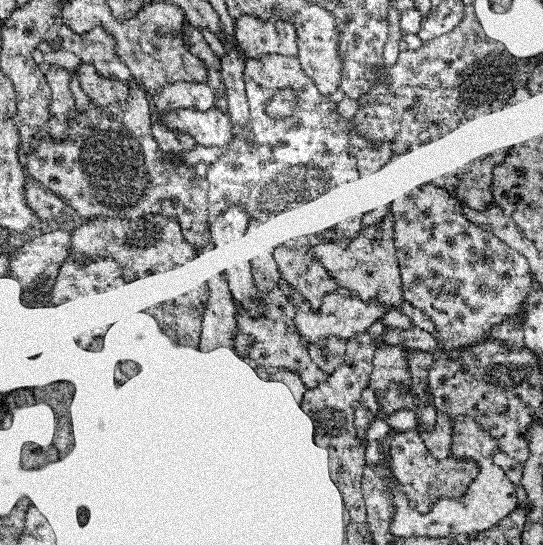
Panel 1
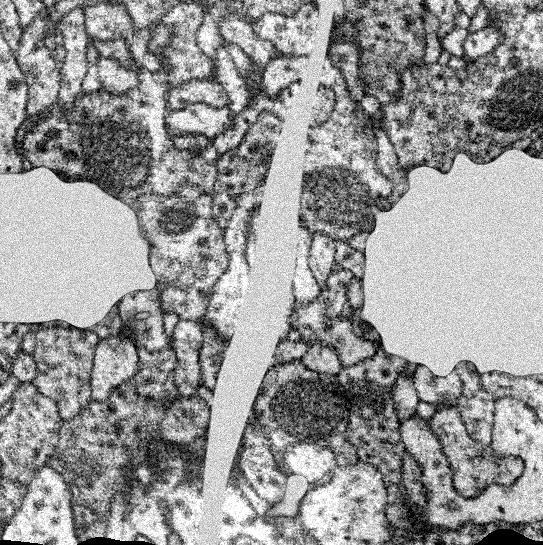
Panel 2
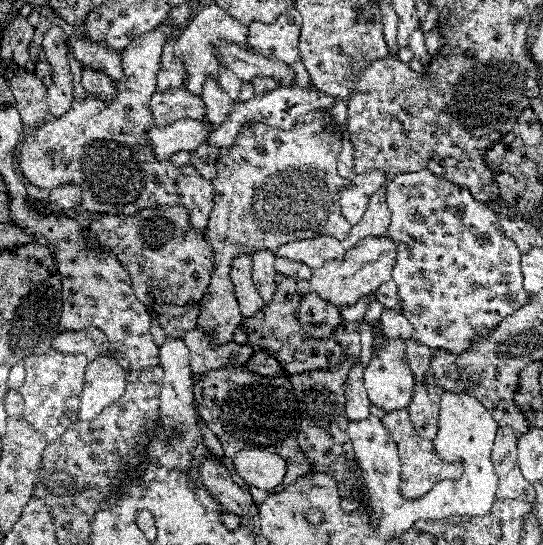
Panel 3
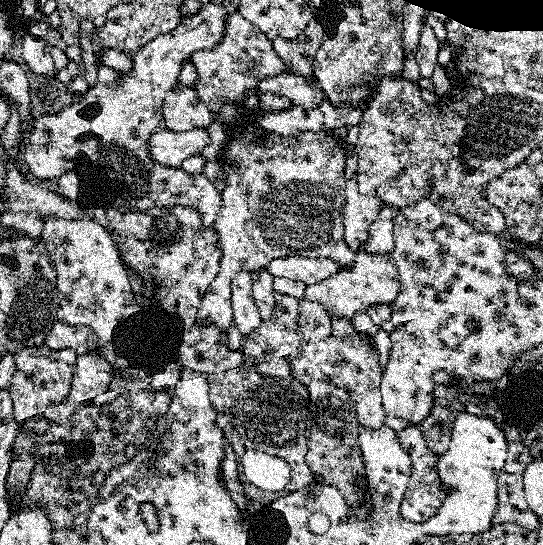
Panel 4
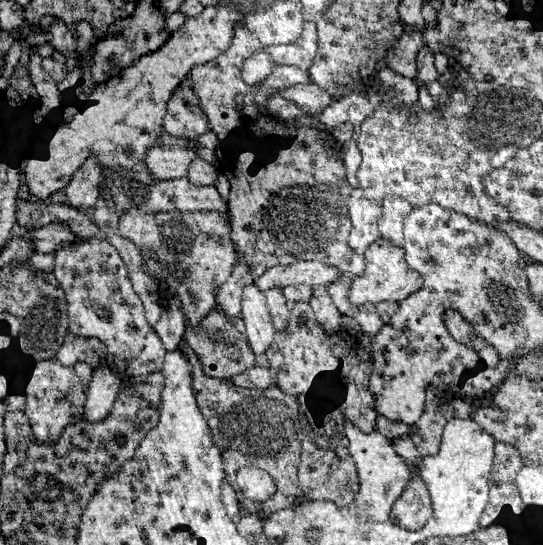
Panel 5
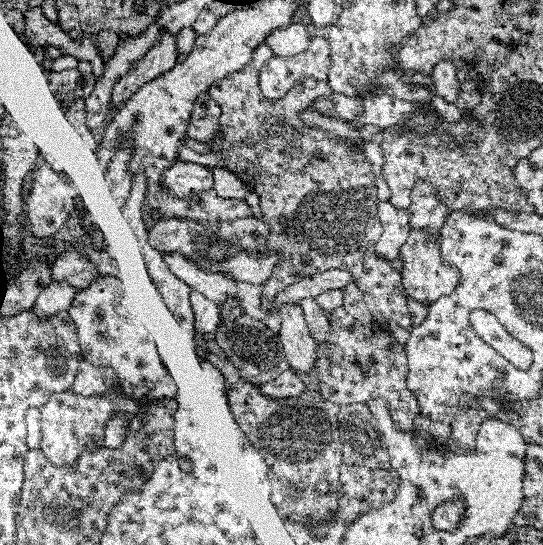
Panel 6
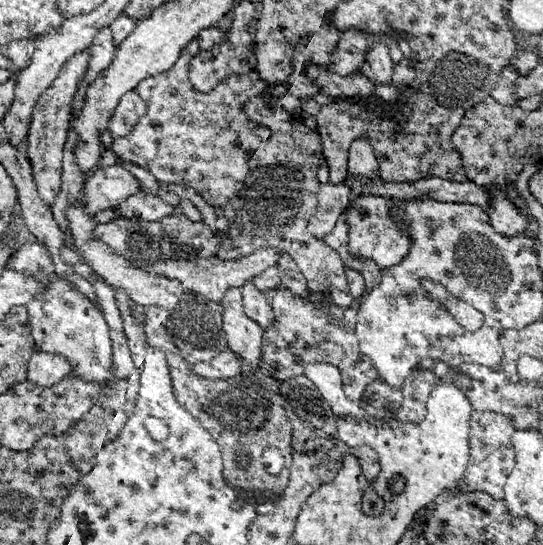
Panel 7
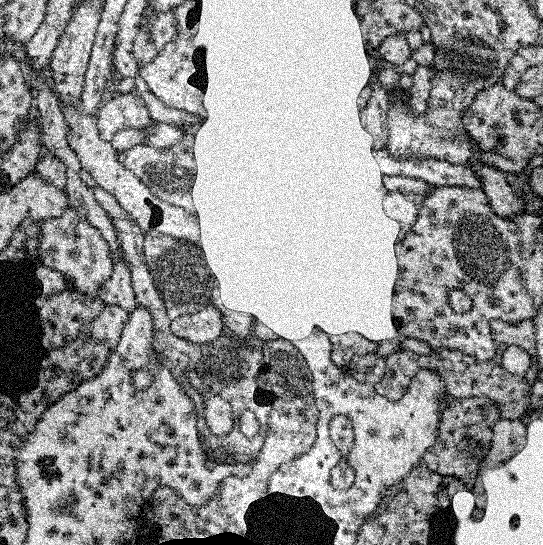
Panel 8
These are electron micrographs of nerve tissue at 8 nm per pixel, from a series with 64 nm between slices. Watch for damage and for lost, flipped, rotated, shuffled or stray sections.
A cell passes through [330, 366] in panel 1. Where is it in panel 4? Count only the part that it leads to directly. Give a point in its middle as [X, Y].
[315, 326]

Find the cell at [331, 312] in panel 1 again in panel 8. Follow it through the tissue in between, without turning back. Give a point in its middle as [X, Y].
[390, 204]

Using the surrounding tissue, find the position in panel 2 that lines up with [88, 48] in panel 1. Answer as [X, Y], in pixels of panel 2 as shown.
[110, 47]

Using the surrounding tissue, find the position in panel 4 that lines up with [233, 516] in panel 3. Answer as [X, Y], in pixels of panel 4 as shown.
[238, 516]

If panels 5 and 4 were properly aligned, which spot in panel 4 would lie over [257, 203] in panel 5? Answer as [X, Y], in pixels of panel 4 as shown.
[251, 198]

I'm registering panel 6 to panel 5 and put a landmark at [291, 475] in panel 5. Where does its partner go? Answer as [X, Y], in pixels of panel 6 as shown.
[332, 482]

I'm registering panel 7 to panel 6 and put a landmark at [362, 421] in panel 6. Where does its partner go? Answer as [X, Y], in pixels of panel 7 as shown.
[308, 393]

